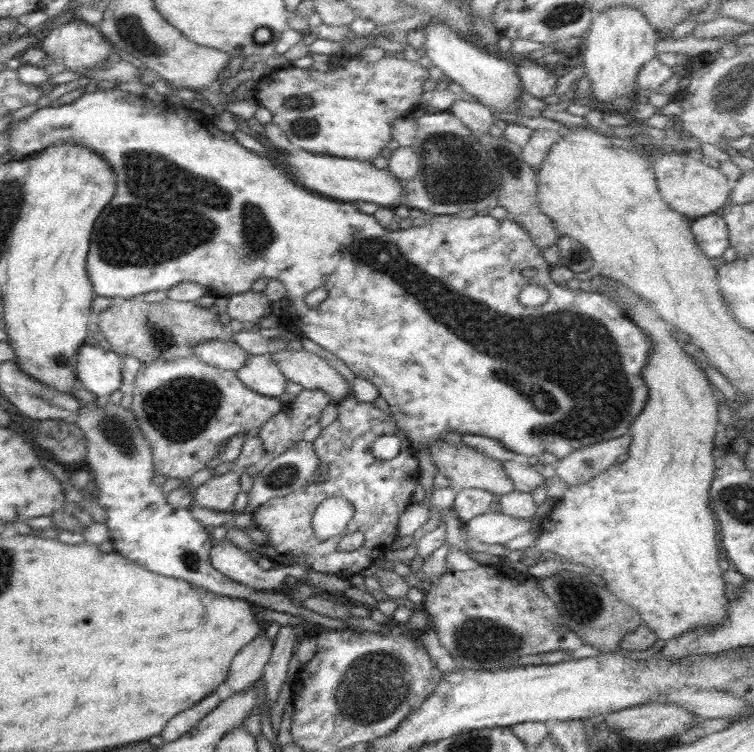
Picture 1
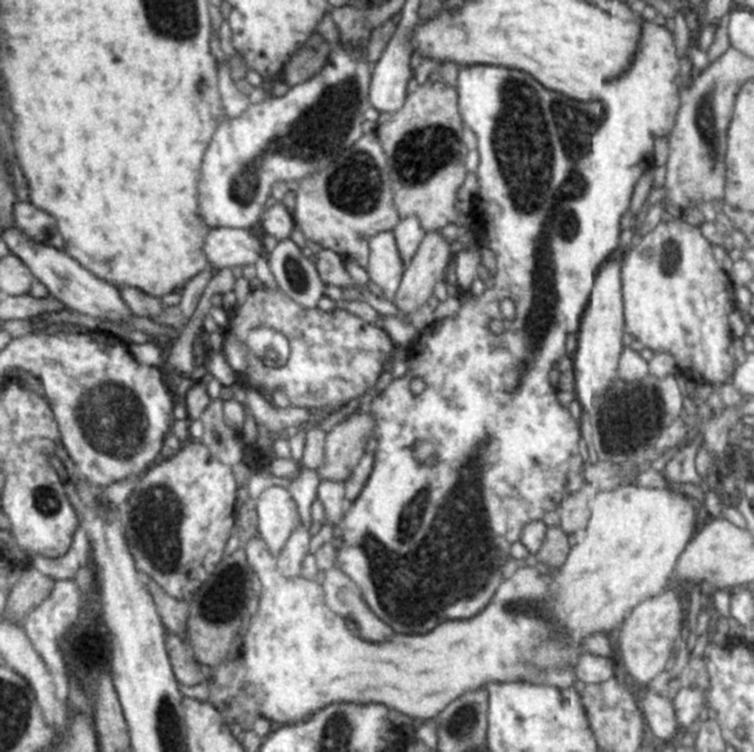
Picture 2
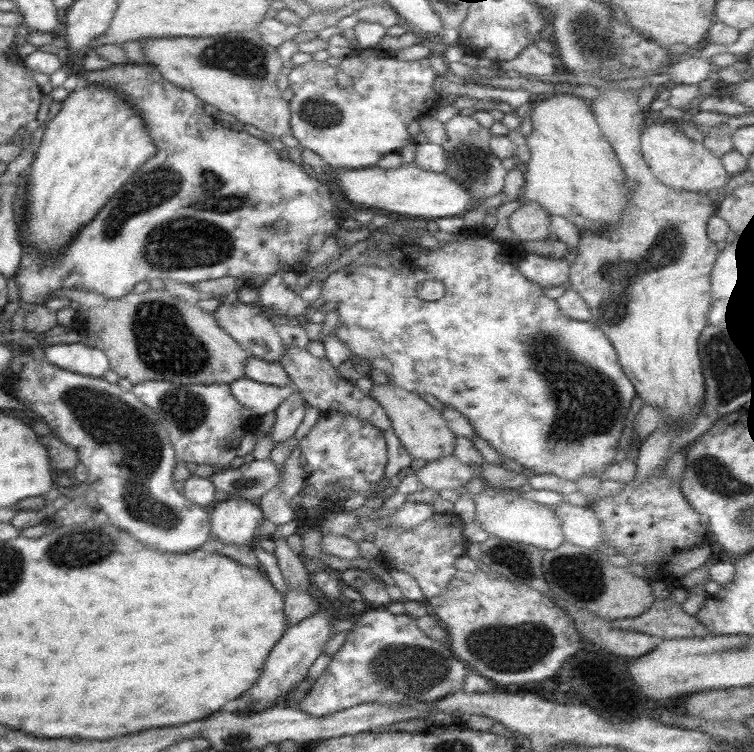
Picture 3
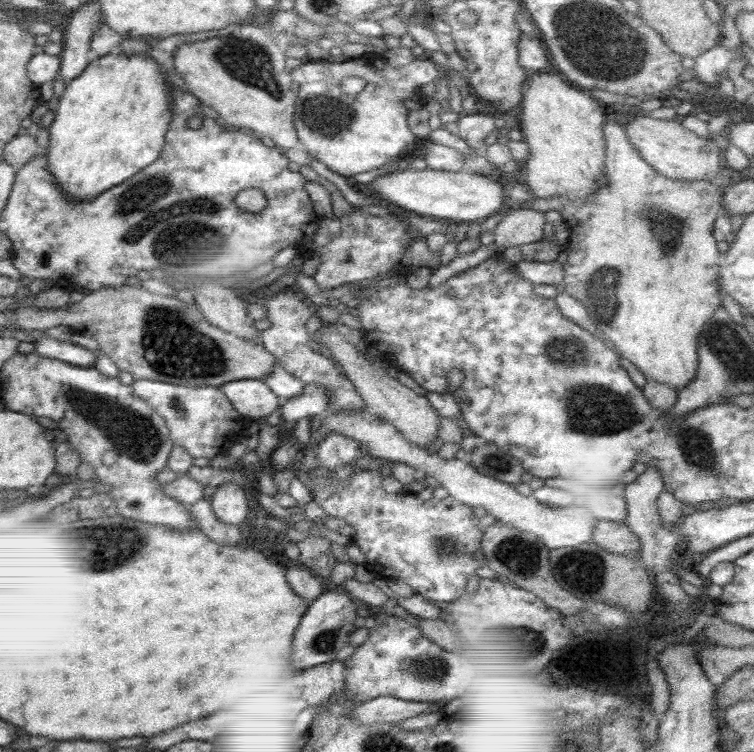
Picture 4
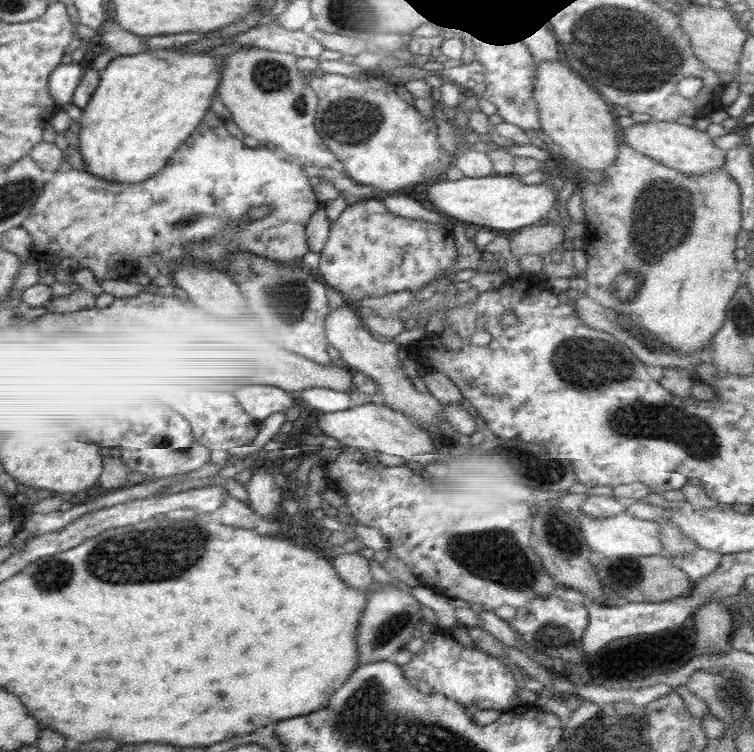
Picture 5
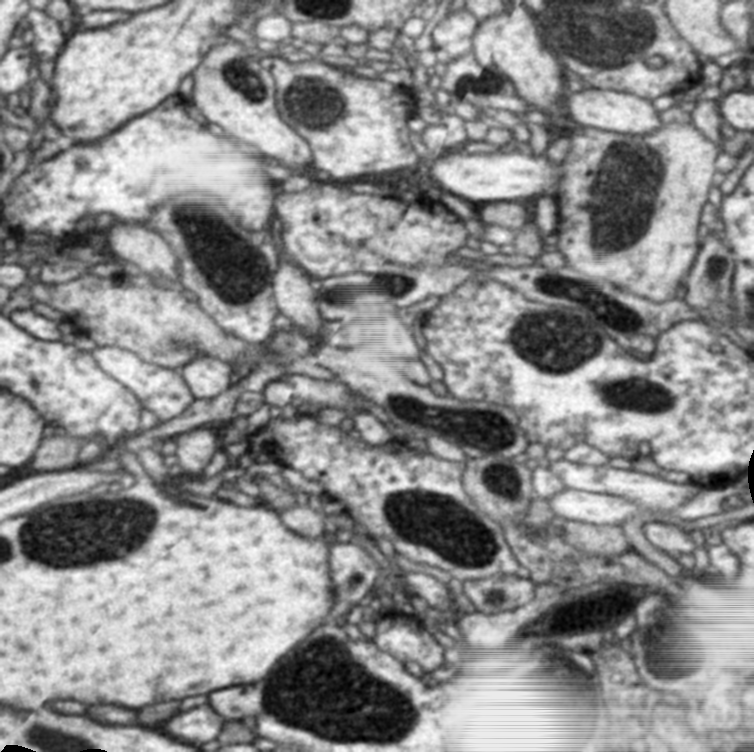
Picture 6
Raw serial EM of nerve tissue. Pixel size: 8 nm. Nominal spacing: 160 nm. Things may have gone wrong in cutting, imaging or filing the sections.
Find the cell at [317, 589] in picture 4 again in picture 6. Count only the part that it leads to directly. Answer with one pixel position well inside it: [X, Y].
[303, 521]

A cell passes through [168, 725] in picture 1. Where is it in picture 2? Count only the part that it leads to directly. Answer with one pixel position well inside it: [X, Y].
[40, 227]

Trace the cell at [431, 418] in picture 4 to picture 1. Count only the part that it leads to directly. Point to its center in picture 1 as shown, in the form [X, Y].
[464, 468]

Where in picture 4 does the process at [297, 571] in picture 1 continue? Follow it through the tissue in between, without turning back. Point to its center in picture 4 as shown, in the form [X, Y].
[228, 502]

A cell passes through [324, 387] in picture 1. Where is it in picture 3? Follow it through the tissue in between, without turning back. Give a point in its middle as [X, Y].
[255, 333]

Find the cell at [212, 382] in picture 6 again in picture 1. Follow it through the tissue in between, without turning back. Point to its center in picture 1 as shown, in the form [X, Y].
[259, 373]

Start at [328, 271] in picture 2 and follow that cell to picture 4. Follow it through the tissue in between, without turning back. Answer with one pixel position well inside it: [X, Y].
[312, 402]

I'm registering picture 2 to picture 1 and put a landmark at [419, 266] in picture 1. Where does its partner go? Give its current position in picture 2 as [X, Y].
[524, 402]

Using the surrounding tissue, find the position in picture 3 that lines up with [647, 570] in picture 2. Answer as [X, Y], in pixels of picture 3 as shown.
[618, 166]

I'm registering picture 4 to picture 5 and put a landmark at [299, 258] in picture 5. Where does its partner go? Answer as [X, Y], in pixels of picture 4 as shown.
[278, 252]

